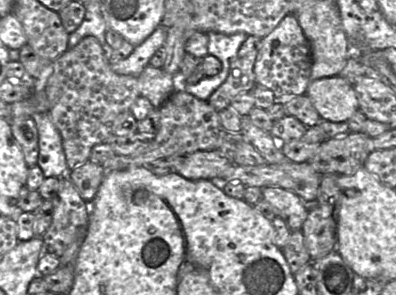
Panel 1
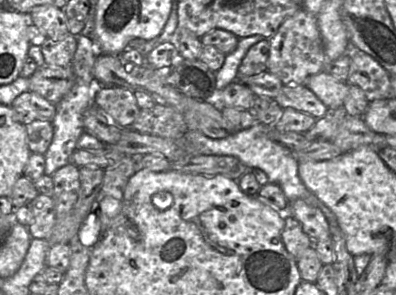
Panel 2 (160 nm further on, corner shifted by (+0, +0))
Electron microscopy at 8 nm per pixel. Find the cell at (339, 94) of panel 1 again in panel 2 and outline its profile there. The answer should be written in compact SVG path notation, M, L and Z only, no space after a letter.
M321 71L306 79L304 85L310 89L328 109L342 107L348 94L348 83L340 82L332 75Z

